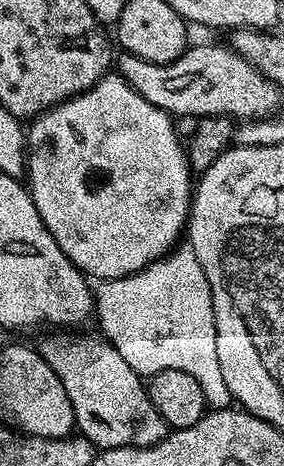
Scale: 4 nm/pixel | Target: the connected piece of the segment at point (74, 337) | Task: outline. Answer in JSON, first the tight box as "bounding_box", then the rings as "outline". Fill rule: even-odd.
{"bounding_box":[36,331,168,450],"outline":[[[50,331],[36,345],[48,367],[64,383],[64,391],[68,391],[77,432],[99,450],[129,445],[148,447],[163,441],[168,426],[156,411],[143,378],[120,359],[120,351],[111,347],[105,337],[82,332],[86,331]]]}

